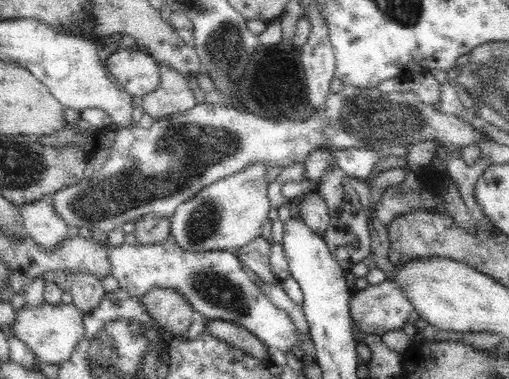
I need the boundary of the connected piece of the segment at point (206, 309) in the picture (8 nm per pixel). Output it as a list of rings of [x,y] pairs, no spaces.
[[[174,236],[156,245],[107,246],[111,275],[118,280],[120,289],[141,299],[150,289],[175,289],[181,293],[189,307],[207,320],[228,321],[248,329],[268,348],[285,354],[301,355],[301,337],[292,324],[290,315],[276,307],[250,279],[245,266],[236,253],[228,250],[189,250],[177,245]]]

